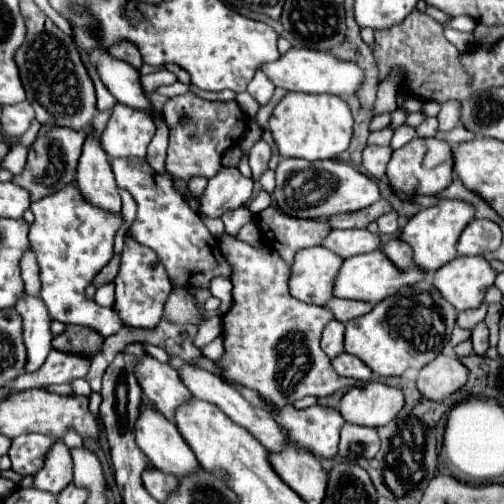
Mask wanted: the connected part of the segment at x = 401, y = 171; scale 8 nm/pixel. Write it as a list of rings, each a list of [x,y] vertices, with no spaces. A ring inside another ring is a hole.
[[[415,137],[407,145],[393,151],[391,161],[387,165],[387,179],[391,183],[391,189],[405,199],[415,193],[421,195],[441,193],[453,181],[453,153],[449,143],[439,137],[431,137],[431,139]]]

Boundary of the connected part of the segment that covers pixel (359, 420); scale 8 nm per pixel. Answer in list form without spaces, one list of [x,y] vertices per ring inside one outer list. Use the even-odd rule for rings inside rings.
[[[367,383],[349,389],[339,401],[339,413],[347,423],[381,427],[387,425],[403,407],[403,393],[385,383]]]

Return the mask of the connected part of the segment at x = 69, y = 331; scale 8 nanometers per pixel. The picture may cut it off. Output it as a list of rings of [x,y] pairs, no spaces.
[[[65,325],[65,331],[53,339],[53,347],[67,353],[95,355],[103,343],[103,337],[89,327]]]

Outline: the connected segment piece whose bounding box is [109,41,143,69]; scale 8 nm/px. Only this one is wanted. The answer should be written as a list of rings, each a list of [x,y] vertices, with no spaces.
[[[119,41],[119,43],[111,45],[109,51],[111,51],[113,57],[117,57],[117,59],[121,59],[121,61],[127,61],[127,63],[133,65],[135,69],[139,69],[139,67],[143,65],[141,53],[139,53],[139,49],[137,49],[131,41]]]

